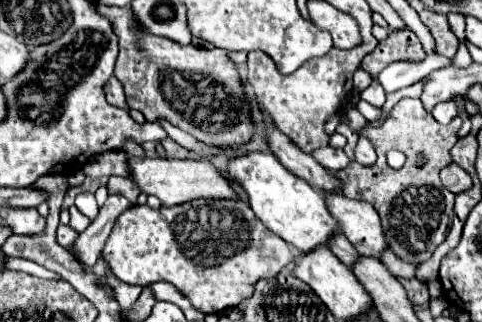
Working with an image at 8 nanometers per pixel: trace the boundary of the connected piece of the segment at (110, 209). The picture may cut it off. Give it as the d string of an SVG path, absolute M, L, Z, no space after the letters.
M109 195L105 205L99 209L97 219L91 221L91 225L83 233L79 233L79 239L75 241L75 251L79 259L87 263L87 267L93 267L97 263L117 217L129 207L131 203L123 195Z

